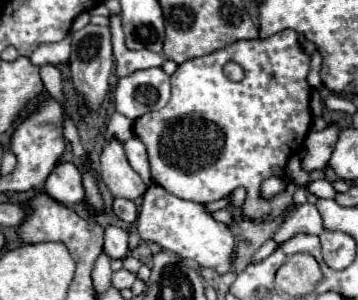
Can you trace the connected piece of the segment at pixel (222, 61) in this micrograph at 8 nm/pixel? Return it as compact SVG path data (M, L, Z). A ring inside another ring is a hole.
M283 30L267 40L241 40L229 44L225 50L217 50L213 54L191 58L183 62L171 74L171 100L165 108L157 112L149 112L135 120L133 132L145 144L151 164L153 182L169 190L171 194L209 204L231 194L235 188L247 188L247 200L243 204L243 216L247 218L277 218L291 206L291 196L295 192L295 184L289 184L285 192L279 196L265 200L259 194L261 182L273 174L283 174L285 162L289 156L301 150L301 144L311 126L311 110L309 110L309 94L311 88L307 84L309 72L309 54L299 48L299 36L293 30ZM235 60L243 66L245 78L241 82L229 82L223 74L223 66Z

